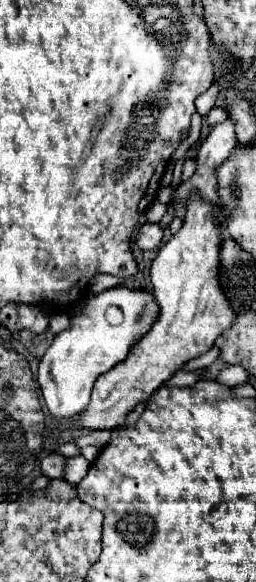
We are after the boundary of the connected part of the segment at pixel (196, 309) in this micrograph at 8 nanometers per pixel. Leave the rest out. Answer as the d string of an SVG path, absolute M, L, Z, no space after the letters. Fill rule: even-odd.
M189 199L183 227L159 249L159 255L151 265L153 297L159 305L159 315L151 329L133 345L131 355L111 371L99 375L91 403L77 421L79 427L115 429L137 403L149 399L151 393L159 389L183 363L209 351L215 339L233 325L235 313L217 283L221 245L221 229L215 225L217 211L219 209L211 207L203 199Z

